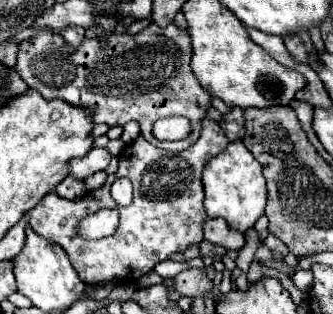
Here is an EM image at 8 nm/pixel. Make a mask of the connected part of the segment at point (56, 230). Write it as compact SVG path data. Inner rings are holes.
M203 118L199 140L183 152L167 152L149 144L139 136L133 144L127 144L119 154L119 170L107 178L107 182L87 192L79 200L65 200L57 192L49 192L27 216L31 228L49 242L59 244L81 280L89 286L97 286L111 278L127 280L129 274L137 280L151 272L155 264L167 260L169 254L185 252L191 244L203 240L203 224L207 212L203 208L203 184L201 170L209 158L217 156L229 144L223 128L211 118ZM115 178L129 178L133 184L133 202L129 206L117 206L109 196L109 188ZM99 208L117 208L119 228L113 236L95 242L83 242L75 228L79 220Z

